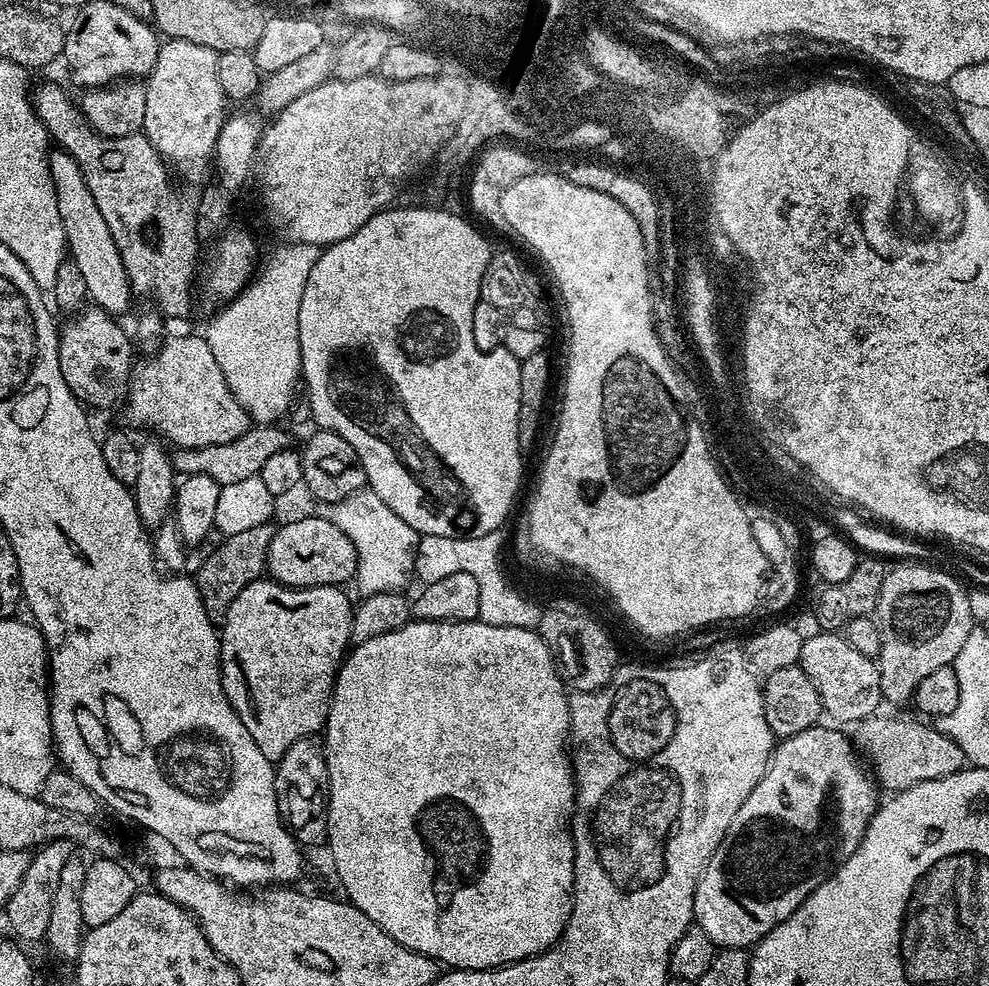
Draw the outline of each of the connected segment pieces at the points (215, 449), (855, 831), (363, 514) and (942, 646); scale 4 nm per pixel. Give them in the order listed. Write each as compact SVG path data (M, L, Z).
M276 424L252 426L242 438L234 438L234 442L226 442L222 446L202 446L201 448L176 448L171 453L172 464L181 477L194 474L206 474L214 478L221 486L245 481L259 476L266 461L278 454L280 450L290 447L286 433Z
M824 727L807 728L802 730L802 734L785 736L773 747L772 757L768 759L768 769L764 772L763 778L758 782L758 786L754 786L754 790L750 790L750 798L746 798L746 802L742 802L742 810L738 810L738 814L734 814L734 822L730 822L730 830L725 834L723 842L720 843L718 850L712 855L710 862L700 875L700 881L694 894L692 914L695 923L702 930L706 930L706 934L710 934L712 943L716 945L717 949L742 948L748 950L762 938L766 938L766 934L770 934L770 930L774 930L776 924L786 922L786 918L790 918L790 914L794 914L794 910L798 910L798 906L802 906L802 902L806 902L809 894L823 880L827 880L839 865L848 860L850 854L854 854L854 850L858 850L858 846L862 842L864 831L868 828L868 823L872 821L872 816L878 807L878 799L876 800L878 784L866 771L861 757L852 746L851 739L845 733L843 736L840 733L843 731L839 727Z
M361 490L333 504L324 504L322 515L342 534L354 542L356 551L356 574L354 585L361 597L374 596L383 592L398 592L407 589L408 579L413 579L416 571L416 547L420 536L378 494L371 490Z
M900 562L897 568L889 567L884 573L882 590L878 594L874 619L880 631L880 694L892 704L908 704L916 692L918 682L945 666L951 665L953 658L962 650L962 642L971 634L972 604L964 593L965 585L955 575L942 572L921 562Z

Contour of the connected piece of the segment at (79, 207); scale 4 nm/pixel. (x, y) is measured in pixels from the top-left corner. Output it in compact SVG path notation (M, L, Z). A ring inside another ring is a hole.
M52 150L48 154L48 169L58 198L58 214L62 214L67 251L82 274L82 282L86 282L88 300L108 312L121 314L134 301L130 278L126 274L126 266L122 266L122 254L114 244L114 234L110 234L110 226L106 226L102 210L98 210L98 205L94 203L94 194L90 194L90 186L86 186L86 178L78 162L69 152Z

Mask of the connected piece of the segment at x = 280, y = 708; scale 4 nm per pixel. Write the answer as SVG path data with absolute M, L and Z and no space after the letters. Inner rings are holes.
M261 578L250 582L234 602L230 602L230 610L226 610L220 633L220 681L222 690L230 702L232 709L238 714L242 726L250 730L250 738L254 738L254 743L266 758L273 762L278 762L298 742L298 738L315 736L323 729L328 722L328 707L332 701L332 687L336 684L336 673L340 670L340 665L350 648L352 640L352 609L353 601L348 601L348 596L344 593L343 587L335 584L323 584L313 588L287 588L286 585L280 584L271 578Z

